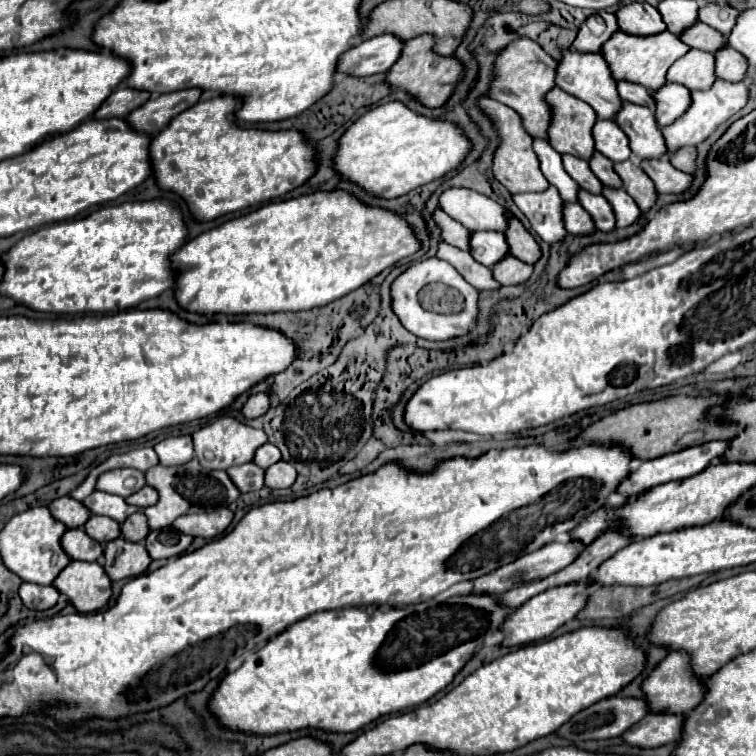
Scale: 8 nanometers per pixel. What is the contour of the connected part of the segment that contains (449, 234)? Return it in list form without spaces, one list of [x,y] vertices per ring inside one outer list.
[[[436,209],[432,211],[432,219],[436,223],[436,227],[440,227],[440,235],[446,243],[458,247],[458,249],[466,249],[468,251],[468,235],[470,231],[466,227],[462,227],[460,223],[454,223],[454,219],[450,219],[444,211]]]

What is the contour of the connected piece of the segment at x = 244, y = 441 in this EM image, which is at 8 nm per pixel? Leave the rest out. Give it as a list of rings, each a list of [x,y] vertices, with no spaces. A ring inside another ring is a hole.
[[[220,417],[220,419],[216,419],[214,423],[194,431],[192,439],[194,439],[196,457],[202,463],[202,467],[206,467],[206,469],[224,469],[224,471],[228,467],[234,467],[234,465],[250,463],[254,459],[256,449],[262,447],[268,441],[266,433],[262,429],[248,427],[248,425],[240,423],[234,417]],[[210,453],[212,453],[212,459],[210,459]]]

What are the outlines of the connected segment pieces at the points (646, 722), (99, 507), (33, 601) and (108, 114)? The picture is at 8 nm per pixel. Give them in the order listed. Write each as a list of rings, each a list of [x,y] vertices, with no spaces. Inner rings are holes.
[[[646,715],[634,727],[630,727],[622,739],[632,747],[654,749],[680,739],[680,725],[684,715]]]
[[[94,491],[92,495],[88,495],[82,505],[92,513],[92,515],[106,515],[118,523],[122,523],[128,515],[132,515],[134,511],[140,511],[138,507],[130,507],[122,497],[118,495],[108,495],[108,493],[100,493]]]
[[[22,583],[18,589],[18,595],[20,595],[24,607],[44,611],[44,609],[50,609],[56,605],[60,593],[52,585],[38,587],[36,583]]]
[[[122,87],[116,93],[112,93],[92,115],[92,119],[112,119],[112,117],[126,117],[132,109],[140,107],[150,93],[146,91],[134,91],[130,87]]]

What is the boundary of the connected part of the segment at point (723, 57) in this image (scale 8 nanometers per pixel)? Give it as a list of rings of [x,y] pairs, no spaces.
[[[730,45],[720,47],[716,51],[716,75],[720,79],[730,79],[730,81],[738,81],[744,79],[746,73],[746,59],[734,51]]]

